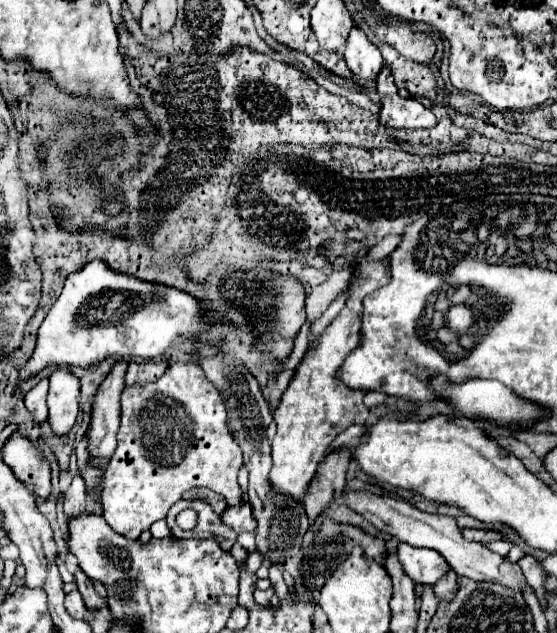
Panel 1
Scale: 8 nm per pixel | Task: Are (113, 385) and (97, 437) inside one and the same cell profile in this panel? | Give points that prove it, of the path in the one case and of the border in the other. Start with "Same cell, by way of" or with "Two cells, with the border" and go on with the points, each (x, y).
Same cell, by way of (100, 416)

